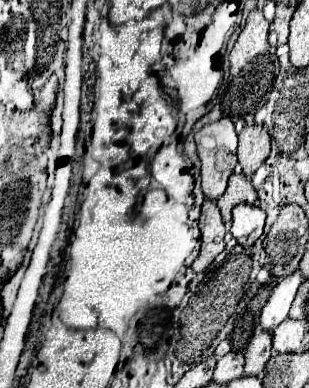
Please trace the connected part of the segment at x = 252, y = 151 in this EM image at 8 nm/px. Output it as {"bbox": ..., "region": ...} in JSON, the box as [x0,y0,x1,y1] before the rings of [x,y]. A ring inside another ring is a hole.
{"bbox":[237,124,271,178],"region":[[[251,124],[243,126],[239,132],[239,148],[237,148],[237,158],[243,168],[243,174],[251,178],[255,170],[265,162],[271,150],[271,138],[263,126]]]}

